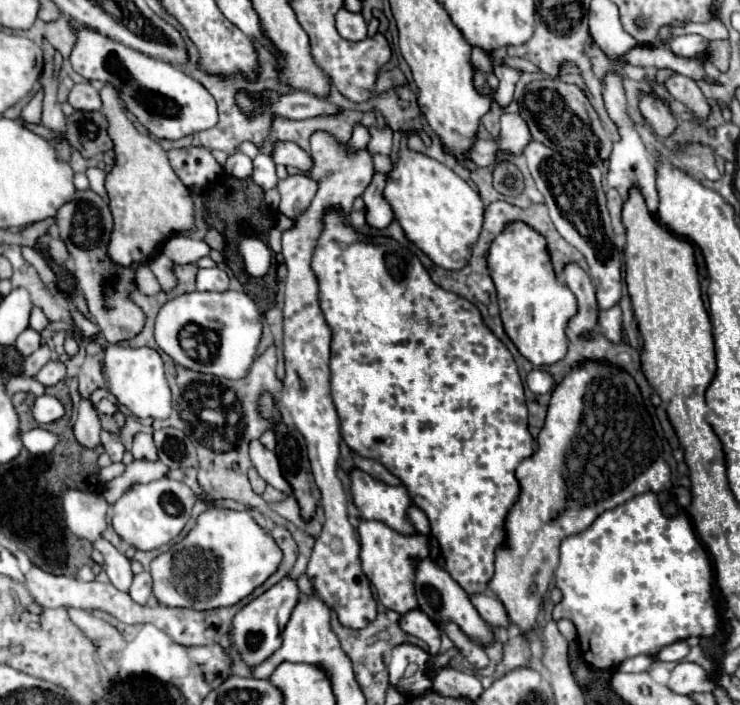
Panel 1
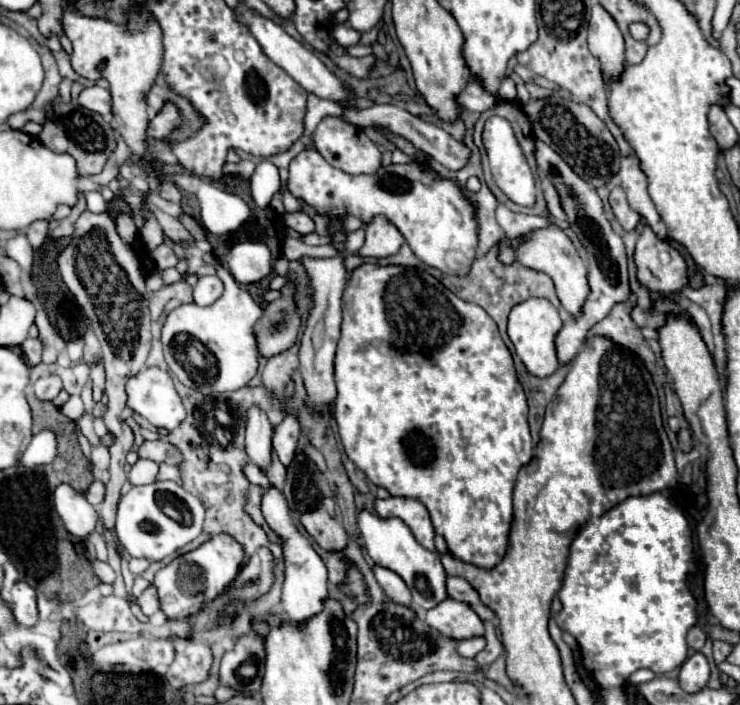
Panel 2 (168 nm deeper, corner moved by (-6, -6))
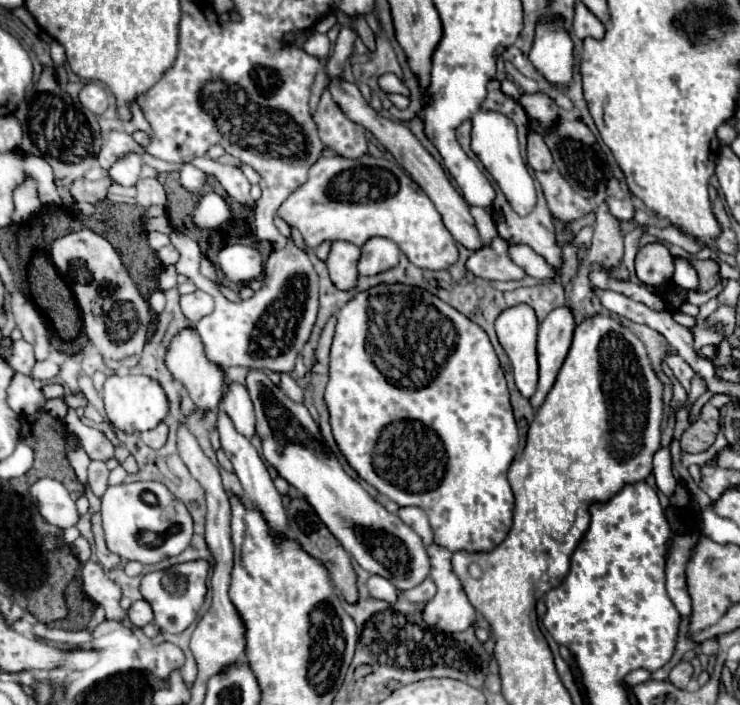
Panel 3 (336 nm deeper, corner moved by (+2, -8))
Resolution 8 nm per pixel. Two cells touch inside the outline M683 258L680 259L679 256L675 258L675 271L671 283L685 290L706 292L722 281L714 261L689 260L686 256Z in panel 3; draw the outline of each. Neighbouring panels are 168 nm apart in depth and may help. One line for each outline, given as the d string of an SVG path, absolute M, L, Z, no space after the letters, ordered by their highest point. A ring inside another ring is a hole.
M679 256L675 258L675 271L671 283L685 290L695 290L699 282L698 274L696 274L696 269L690 264L690 260L686 256L683 256L683 258L680 259Z
M691 259L690 264L696 269L698 274L698 286L695 287L696 292L706 292L715 287L715 284L721 282L719 278L719 270L714 261Z

